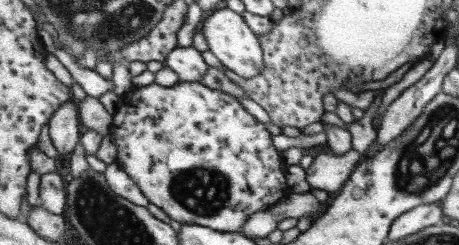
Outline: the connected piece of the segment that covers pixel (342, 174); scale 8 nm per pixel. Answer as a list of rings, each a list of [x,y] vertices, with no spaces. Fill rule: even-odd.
[[[353,149],[341,156],[332,152],[320,153],[307,168],[306,179],[310,188],[318,188],[328,193],[340,190],[359,166],[360,158],[362,154]]]

